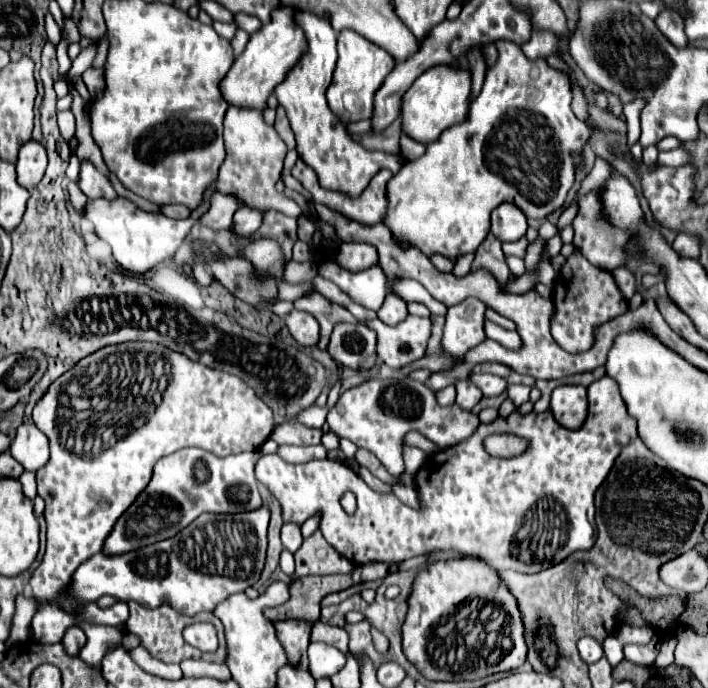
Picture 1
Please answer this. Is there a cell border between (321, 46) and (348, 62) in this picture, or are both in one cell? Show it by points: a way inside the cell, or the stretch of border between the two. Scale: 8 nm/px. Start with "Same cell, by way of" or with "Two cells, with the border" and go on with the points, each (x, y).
Two cells, with the border (338, 32), (336, 42), (338, 61), (331, 84), (326, 92), (326, 98), (333, 113), (342, 120), (347, 121)

